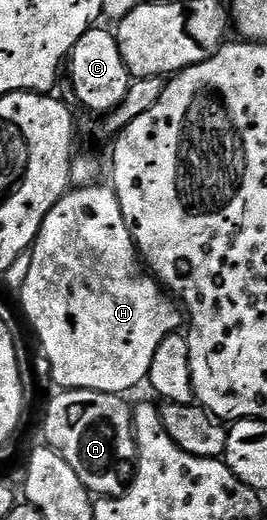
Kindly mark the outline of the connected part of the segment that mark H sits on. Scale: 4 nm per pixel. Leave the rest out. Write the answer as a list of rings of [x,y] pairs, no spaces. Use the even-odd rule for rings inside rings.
[[[94,184],[92,186],[79,186],[73,189],[70,189],[69,193],[64,194],[62,198],[58,200],[55,204],[55,208],[51,208],[51,212],[47,212],[47,216],[43,220],[43,224],[39,228],[39,232],[37,233],[37,239],[33,241],[31,251],[31,268],[28,269],[28,275],[26,283],[20,288],[19,297],[21,297],[21,306],[25,309],[25,314],[29,317],[28,325],[31,327],[33,325],[32,333],[35,335],[37,333],[37,338],[41,341],[41,350],[45,353],[45,358],[49,361],[49,370],[53,373],[53,382],[57,385],[57,388],[61,390],[98,390],[99,392],[107,392],[108,394],[119,394],[124,395],[126,393],[125,390],[133,390],[136,388],[140,382],[144,383],[149,376],[149,369],[151,368],[151,360],[155,360],[155,352],[159,348],[159,344],[163,344],[163,340],[167,340],[167,336],[169,334],[178,333],[182,329],[183,326],[183,314],[179,309],[178,303],[174,301],[172,297],[163,289],[160,281],[154,278],[152,274],[149,273],[148,269],[143,265],[138,253],[137,246],[133,242],[133,237],[131,236],[131,232],[127,228],[127,224],[123,220],[123,212],[119,208],[119,200],[117,199],[117,193],[113,190],[112,185],[105,184],[105,186],[101,186],[102,184]]]

